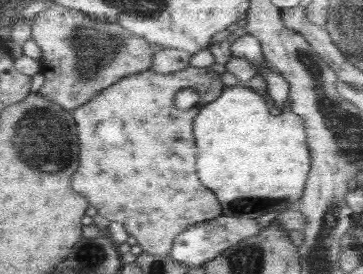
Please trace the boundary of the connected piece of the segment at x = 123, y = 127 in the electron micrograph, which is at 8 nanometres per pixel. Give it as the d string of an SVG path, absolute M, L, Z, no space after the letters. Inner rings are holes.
M190 67L174 73L154 73L148 69L136 75L121 78L95 95L84 105L74 109L72 115L78 123L80 137L80 167L72 175L72 189L84 193L90 205L106 219L122 223L129 235L136 238L143 251L152 255L168 255L174 238L191 225L222 215L220 203L206 189L196 175L196 141L192 135L192 123L200 107L216 100L224 86L220 73L210 67ZM190 88L198 93L198 103L190 111L170 107L176 92Z

